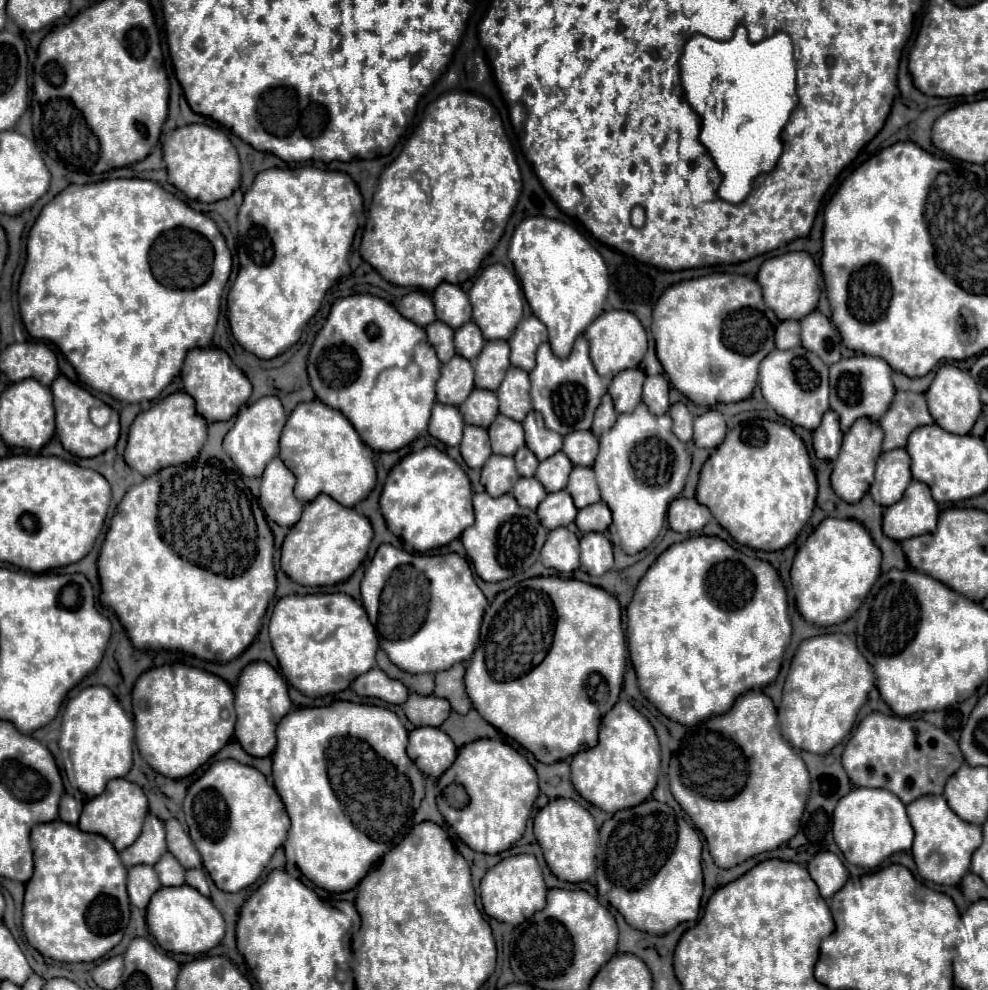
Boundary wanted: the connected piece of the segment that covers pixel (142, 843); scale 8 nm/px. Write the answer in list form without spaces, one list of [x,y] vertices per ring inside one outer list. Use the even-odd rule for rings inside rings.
[[[149,813],[145,817],[143,831],[141,831],[139,839],[135,841],[135,845],[127,847],[119,855],[121,855],[123,865],[129,869],[135,865],[155,865],[165,851],[167,851],[167,845],[165,845],[163,821]]]

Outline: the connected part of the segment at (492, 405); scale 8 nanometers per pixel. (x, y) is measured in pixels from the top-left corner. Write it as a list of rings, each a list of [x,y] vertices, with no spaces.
[[[473,389],[471,397],[467,397],[467,401],[463,401],[459,411],[467,425],[487,429],[497,417],[497,397],[493,391]]]

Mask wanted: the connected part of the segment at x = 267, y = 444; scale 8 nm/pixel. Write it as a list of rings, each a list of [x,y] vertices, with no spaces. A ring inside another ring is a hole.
[[[261,397],[253,405],[247,405],[247,407],[239,409],[233,429],[225,435],[223,449],[233,459],[235,467],[241,471],[243,477],[261,477],[265,465],[273,457],[277,457],[279,437],[281,437],[285,419],[287,417],[283,413],[283,405],[277,397]]]

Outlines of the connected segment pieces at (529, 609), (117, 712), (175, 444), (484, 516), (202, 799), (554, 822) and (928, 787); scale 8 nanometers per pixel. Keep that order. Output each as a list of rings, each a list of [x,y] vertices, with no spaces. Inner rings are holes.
[[[533,577],[501,591],[485,613],[479,649],[473,653],[465,687],[479,715],[523,745],[541,763],[557,763],[597,745],[601,717],[619,701],[627,647],[619,601],[601,587],[563,577]]]
[[[93,685],[70,698],[65,704],[61,731],[58,743],[61,765],[70,783],[87,797],[97,797],[109,779],[129,773],[133,765],[135,725],[107,687]]]
[[[177,391],[135,417],[128,434],[125,461],[143,477],[149,477],[163,467],[193,461],[199,455],[205,441],[207,421],[197,413],[195,399],[183,391]]]
[[[475,493],[473,509],[475,509],[475,523],[473,527],[467,527],[463,531],[461,543],[465,547],[469,561],[475,567],[475,573],[483,581],[497,583],[509,579],[513,575],[523,573],[539,559],[539,551],[549,531],[543,529],[535,511],[523,509],[509,493],[503,497],[491,497],[489,493]]]
[[[233,759],[213,763],[187,791],[185,797],[185,821],[189,827],[189,835],[195,841],[195,847],[201,853],[203,865],[211,875],[213,883],[227,893],[237,893],[245,887],[251,887],[271,861],[277,847],[283,845],[287,831],[289,831],[289,817],[283,807],[281,797],[277,795],[275,787],[259,773],[255,767],[241,765]]]
[[[555,799],[549,801],[549,805],[535,815],[533,827],[535,827],[535,837],[543,849],[545,861],[557,879],[569,883],[581,883],[593,877],[599,831],[593,815],[587,809],[583,809],[573,799]]]
[[[883,713],[867,715],[855,729],[843,751],[843,769],[857,787],[881,787],[895,793],[905,805],[923,795],[941,795],[947,777],[963,765],[963,753],[957,757],[957,741],[943,729],[909,717]]]

